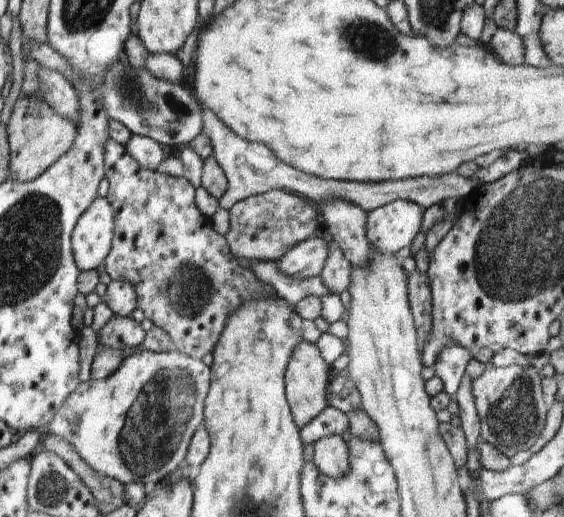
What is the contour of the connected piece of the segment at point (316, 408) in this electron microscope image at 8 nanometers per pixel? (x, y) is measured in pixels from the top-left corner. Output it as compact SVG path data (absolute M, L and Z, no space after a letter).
M303 340L294 347L294 352L291 352L291 358L285 370L284 380L287 403L299 429L328 408L327 388L333 374L332 368L325 363L316 344Z

